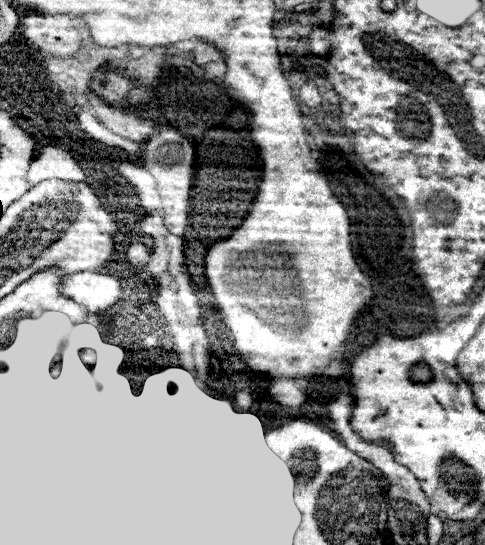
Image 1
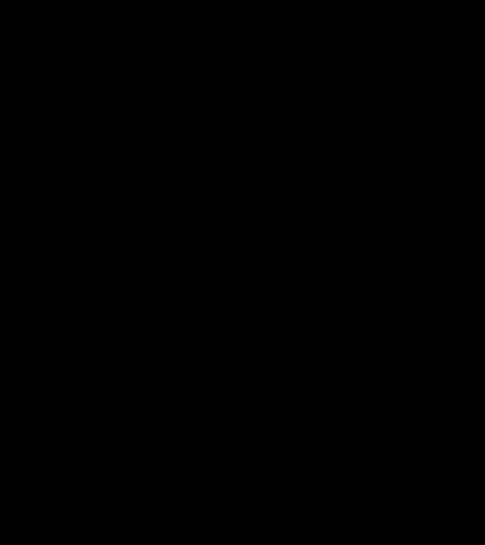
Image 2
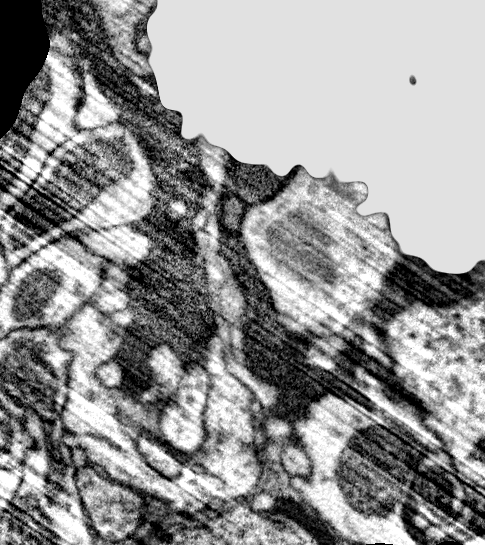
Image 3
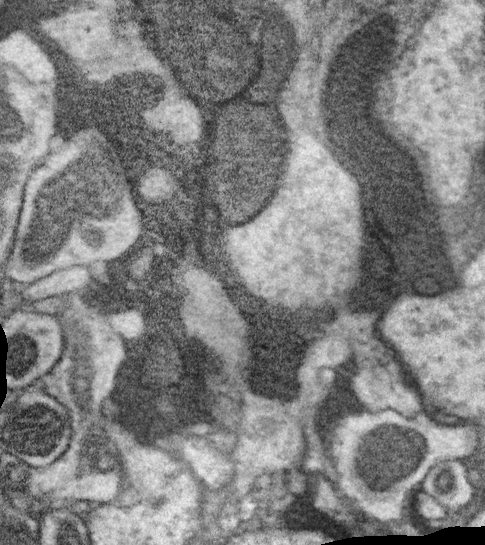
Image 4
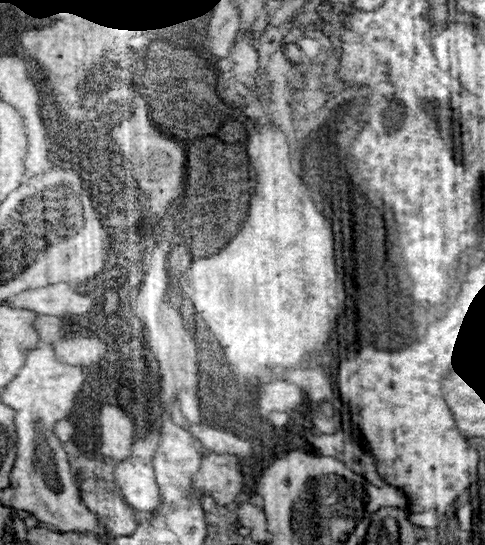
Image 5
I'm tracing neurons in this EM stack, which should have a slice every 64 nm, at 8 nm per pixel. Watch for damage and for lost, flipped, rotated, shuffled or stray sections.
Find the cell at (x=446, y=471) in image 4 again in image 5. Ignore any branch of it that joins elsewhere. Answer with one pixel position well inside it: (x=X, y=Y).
(x=391, y=540)

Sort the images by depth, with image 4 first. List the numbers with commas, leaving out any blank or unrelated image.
4, 5, 3, 1

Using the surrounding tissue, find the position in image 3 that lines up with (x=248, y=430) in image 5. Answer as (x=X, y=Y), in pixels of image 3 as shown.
(x=297, y=379)

